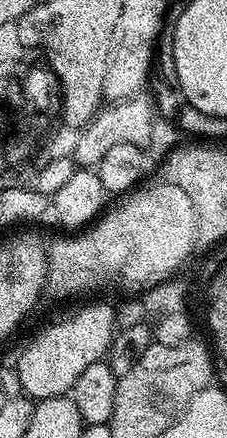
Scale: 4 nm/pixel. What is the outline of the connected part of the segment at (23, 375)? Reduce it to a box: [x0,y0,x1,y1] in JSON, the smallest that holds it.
[16,302,116,400]

